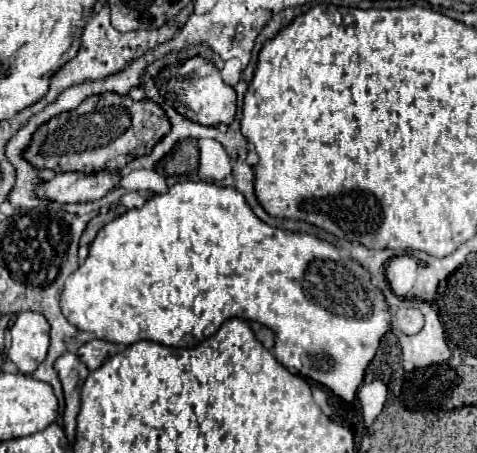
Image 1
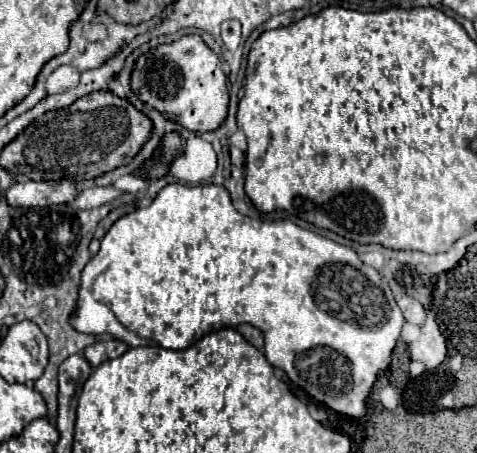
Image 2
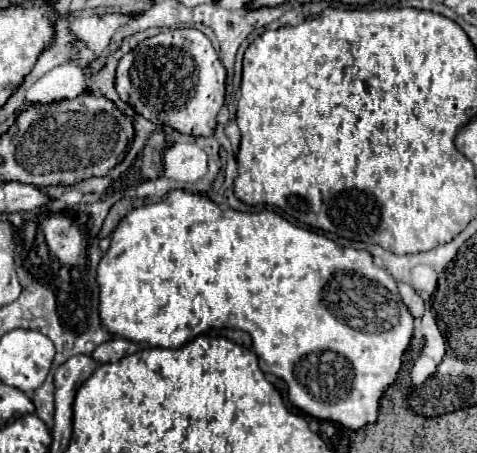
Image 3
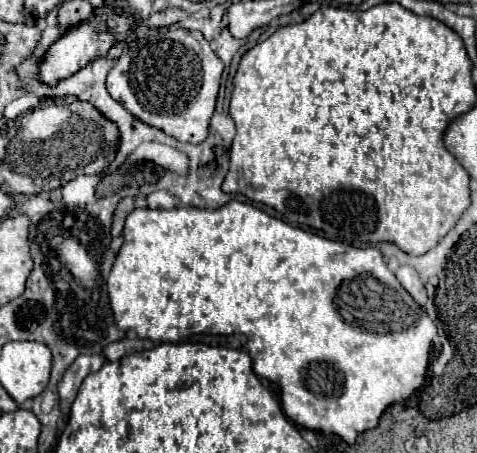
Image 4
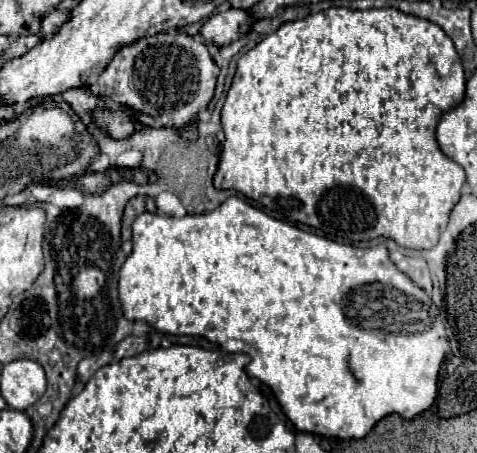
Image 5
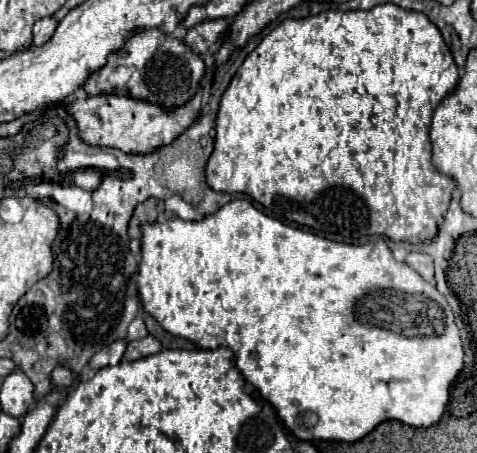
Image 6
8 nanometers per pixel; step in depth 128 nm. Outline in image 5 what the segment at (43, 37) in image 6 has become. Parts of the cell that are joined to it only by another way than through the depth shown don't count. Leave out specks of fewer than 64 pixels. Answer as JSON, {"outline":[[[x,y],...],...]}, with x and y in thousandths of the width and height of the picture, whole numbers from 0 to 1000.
{"outline":[[[109,22],[92,44],[88,44],[88,79],[101,84],[101,79],[113,79],[134,49],[143,49],[147,40],[147,26],[143,22]]]}

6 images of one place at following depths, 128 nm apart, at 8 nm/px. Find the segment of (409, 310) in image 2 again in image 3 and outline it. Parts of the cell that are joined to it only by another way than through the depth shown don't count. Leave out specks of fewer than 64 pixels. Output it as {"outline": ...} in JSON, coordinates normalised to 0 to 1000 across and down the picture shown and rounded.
{"outline":[[[839,623],[834,627],[834,645],[843,653],[843,667],[860,684],[860,693],[868,702],[885,702],[885,693],[889,693],[889,662],[868,645],[868,636],[855,631],[855,627],[847,627],[847,623]]]}

